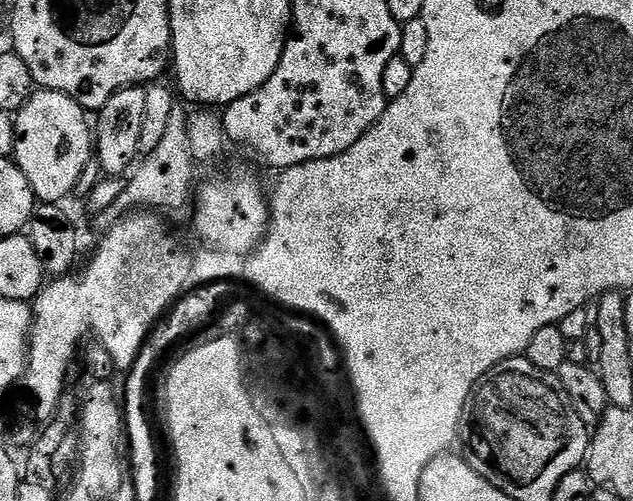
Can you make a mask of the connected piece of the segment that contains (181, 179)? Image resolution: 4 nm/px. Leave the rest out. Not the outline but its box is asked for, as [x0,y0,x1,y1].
[93,104,196,234]

